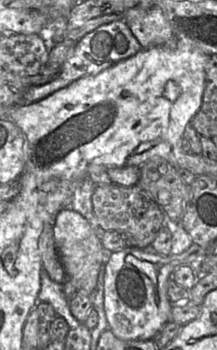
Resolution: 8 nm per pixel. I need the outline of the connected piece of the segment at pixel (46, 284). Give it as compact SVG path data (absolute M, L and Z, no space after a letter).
M44 269L40 271L38 302L51 304L56 314L66 320L70 329L75 329L81 325L70 311L69 300L64 294L63 284L53 281Z

